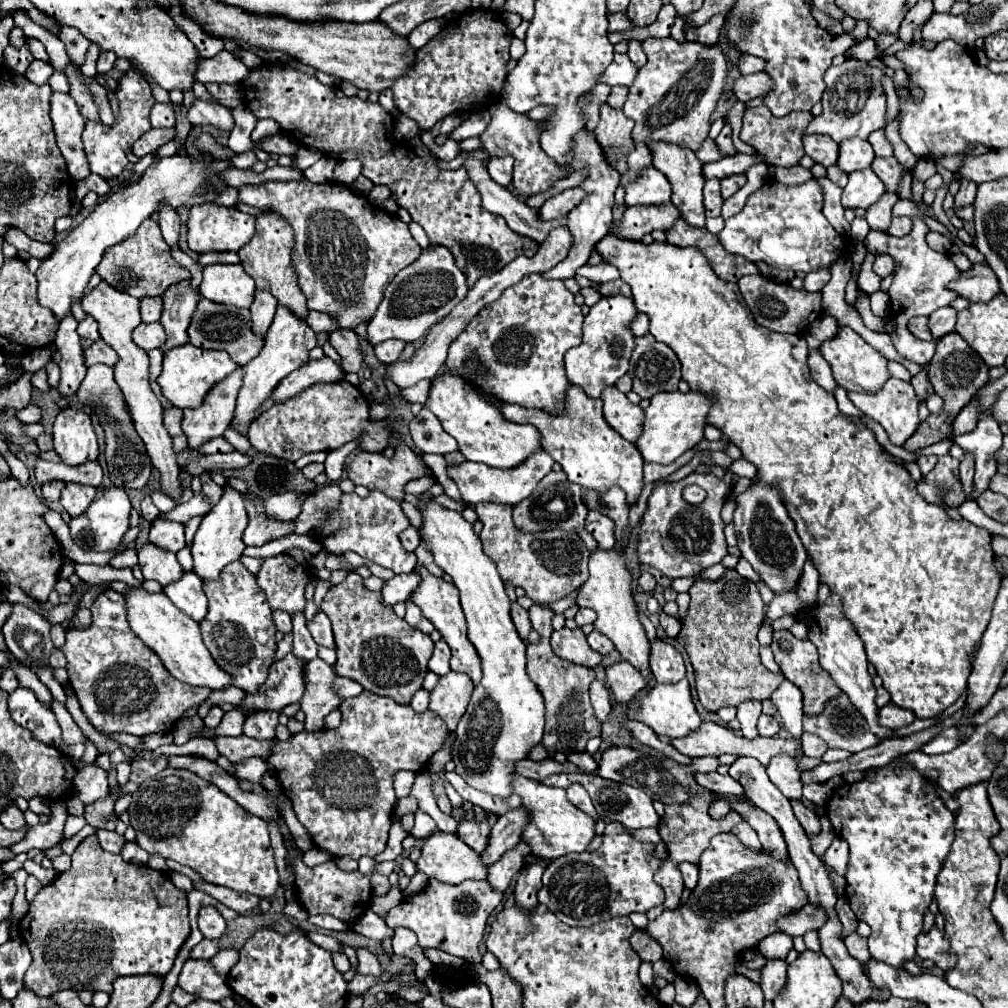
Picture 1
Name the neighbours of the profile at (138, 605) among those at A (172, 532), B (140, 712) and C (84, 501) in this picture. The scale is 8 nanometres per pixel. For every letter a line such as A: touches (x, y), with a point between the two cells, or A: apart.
A: apart
B: touches (155, 651)
C: apart

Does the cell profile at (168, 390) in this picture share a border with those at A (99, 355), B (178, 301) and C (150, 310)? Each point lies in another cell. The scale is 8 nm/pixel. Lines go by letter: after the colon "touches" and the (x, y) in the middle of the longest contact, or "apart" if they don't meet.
A: apart
B: touches (176, 347)
C: apart

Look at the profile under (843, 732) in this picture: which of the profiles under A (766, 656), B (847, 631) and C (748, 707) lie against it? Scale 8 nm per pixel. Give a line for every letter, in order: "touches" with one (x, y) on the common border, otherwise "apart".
A: apart
B: touches (861, 714)
C: apart

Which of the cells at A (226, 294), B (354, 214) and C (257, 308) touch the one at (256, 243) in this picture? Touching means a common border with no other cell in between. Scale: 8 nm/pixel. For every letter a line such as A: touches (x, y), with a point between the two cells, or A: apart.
A: touches (248, 274)
B: touches (291, 253)
C: touches (269, 292)

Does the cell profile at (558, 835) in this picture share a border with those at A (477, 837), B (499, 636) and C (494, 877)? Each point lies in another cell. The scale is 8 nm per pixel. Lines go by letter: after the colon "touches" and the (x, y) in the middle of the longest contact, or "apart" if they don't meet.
A: apart
B: touches (511, 783)
C: touches (527, 844)

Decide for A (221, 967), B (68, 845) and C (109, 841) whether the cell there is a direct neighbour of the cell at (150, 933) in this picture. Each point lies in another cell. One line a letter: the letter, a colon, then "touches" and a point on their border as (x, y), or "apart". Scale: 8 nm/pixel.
A: apart
B: touches (80, 842)
C: touches (103, 847)

